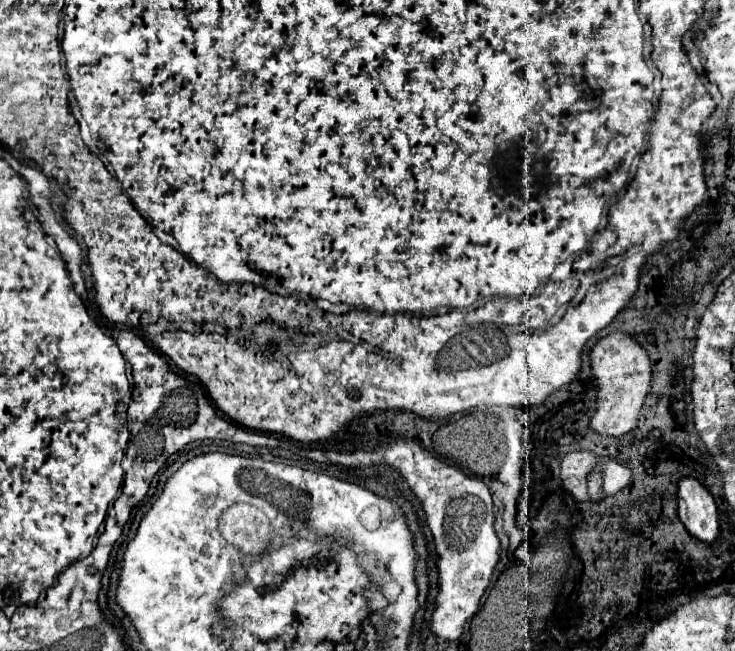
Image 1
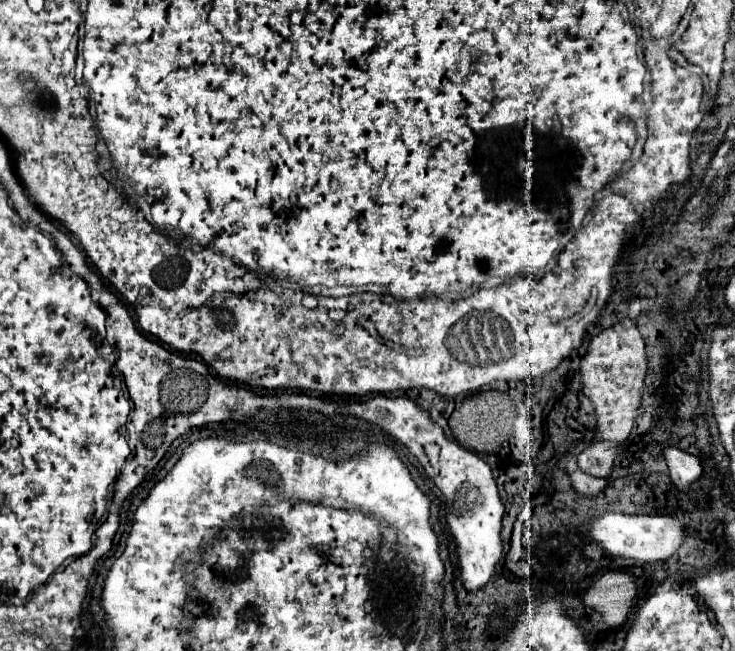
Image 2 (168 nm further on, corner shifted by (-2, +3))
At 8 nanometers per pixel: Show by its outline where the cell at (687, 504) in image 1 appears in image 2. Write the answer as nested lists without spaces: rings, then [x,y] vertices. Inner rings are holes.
[[[664,447],[664,459],[670,471],[670,479],[678,489],[690,489],[692,483],[702,475],[700,459],[678,447]]]

